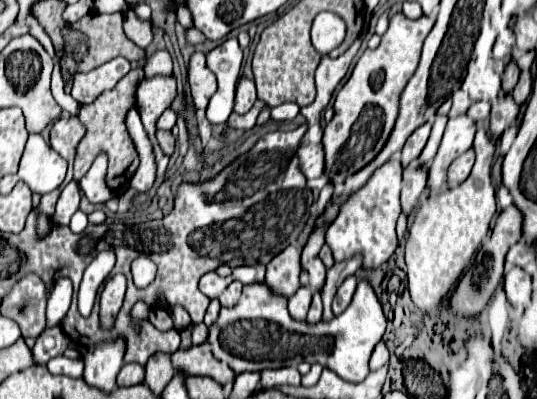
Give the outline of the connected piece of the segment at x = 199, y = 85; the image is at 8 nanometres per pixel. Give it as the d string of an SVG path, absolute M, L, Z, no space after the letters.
M200 51L192 53L192 57L190 57L188 81L190 81L190 89L192 89L192 99L194 99L196 111L204 111L209 99L214 94L216 83L214 83L214 75L206 67L204 53L200 53Z

